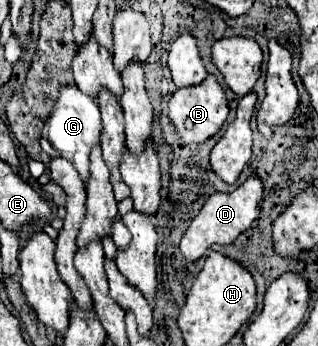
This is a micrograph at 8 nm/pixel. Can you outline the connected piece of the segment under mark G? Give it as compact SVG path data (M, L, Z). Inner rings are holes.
M68 86L62 88L60 98L56 102L54 112L50 114L42 136L46 140L52 142L52 146L74 164L74 168L78 170L78 174L82 176L82 182L86 184L86 176L88 176L88 166L90 166L90 148L100 146L98 144L98 136L102 136L102 120L98 116L98 104L82 94L76 86Z

